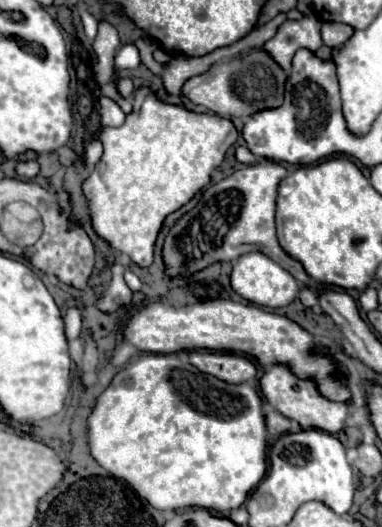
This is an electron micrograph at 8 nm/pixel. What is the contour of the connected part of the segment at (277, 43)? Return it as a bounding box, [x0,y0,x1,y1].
[263,16,321,72]

